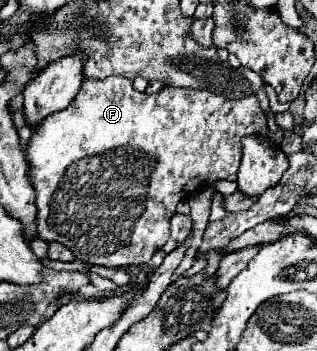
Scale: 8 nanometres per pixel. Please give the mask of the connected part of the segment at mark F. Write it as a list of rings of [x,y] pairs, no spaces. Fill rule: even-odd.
[[[111,77],[111,79],[87,79],[83,81],[77,97],[73,99],[73,103],[55,113],[49,115],[43,125],[39,125],[33,135],[31,141],[27,145],[27,159],[31,163],[31,179],[33,179],[33,187],[37,191],[37,231],[39,237],[43,241],[57,241],[65,247],[69,247],[73,251],[73,255],[85,263],[91,265],[103,265],[103,267],[111,267],[111,269],[119,269],[119,267],[133,267],[133,265],[147,265],[153,257],[153,253],[157,249],[161,249],[167,239],[169,239],[169,221],[175,215],[175,205],[189,197],[195,189],[213,185],[219,179],[227,179],[227,181],[235,181],[237,179],[237,167],[239,167],[239,159],[241,159],[241,139],[247,135],[257,135],[259,139],[267,139],[269,143],[273,143],[275,147],[281,147],[285,133],[277,131],[271,133],[267,129],[267,121],[265,115],[259,107],[259,101],[255,95],[247,95],[241,99],[227,99],[223,95],[215,95],[211,91],[199,91],[199,89],[177,89],[177,87],[163,87],[159,93],[149,95],[149,93],[139,93],[133,87],[133,79],[127,77]]]

